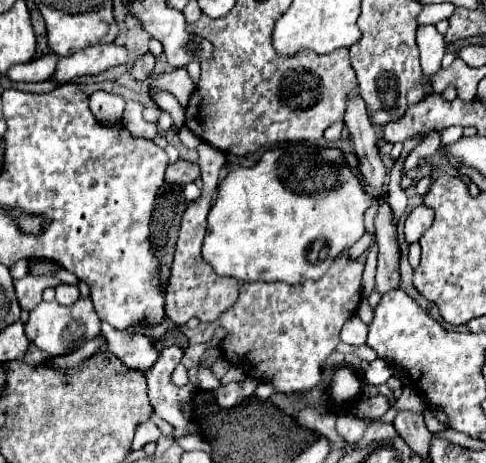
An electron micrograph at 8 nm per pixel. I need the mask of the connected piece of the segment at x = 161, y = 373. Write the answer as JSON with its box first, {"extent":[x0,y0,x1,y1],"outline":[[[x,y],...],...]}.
{"extent":[146,346,194,438],"outline":[[[168,346],[164,348],[154,368],[146,372],[152,406],[160,416],[164,416],[176,428],[176,438],[186,436],[190,430],[191,424],[188,424],[188,418],[182,418],[180,404],[184,400],[192,400],[194,396],[194,386],[178,388],[170,380],[170,374],[180,364],[182,354],[184,350],[180,346]]]}

